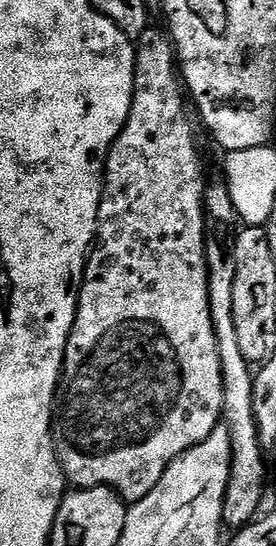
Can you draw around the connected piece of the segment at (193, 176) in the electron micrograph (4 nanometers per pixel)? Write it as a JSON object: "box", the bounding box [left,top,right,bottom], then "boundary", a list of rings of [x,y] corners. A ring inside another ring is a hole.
{"box":[52,25,224,504],"boundary":[[[150,25],[143,31],[143,33],[141,33],[140,38],[135,40],[134,46],[136,48],[136,76],[134,77],[132,104],[130,105],[130,113],[128,114],[126,125],[120,130],[120,136],[118,136],[112,143],[112,148],[108,154],[108,160],[104,166],[104,192],[102,193],[102,201],[100,202],[100,208],[98,209],[96,242],[88,256],[88,264],[84,270],[84,284],[80,287],[80,299],[76,302],[76,316],[74,317],[74,325],[72,326],[72,332],[70,333],[68,344],[66,345],[64,369],[60,377],[60,385],[58,388],[58,395],[60,398],[58,403],[58,414],[55,416],[54,426],[52,428],[52,439],[56,443],[56,456],[60,458],[60,464],[64,470],[65,480],[67,480],[73,488],[109,487],[119,493],[119,495],[129,504],[134,504],[142,497],[146,497],[146,493],[150,493],[150,489],[154,489],[154,485],[158,485],[158,481],[162,481],[162,473],[166,473],[166,469],[178,458],[179,455],[186,453],[190,449],[194,449],[194,445],[206,441],[206,437],[210,437],[210,433],[214,433],[214,429],[221,426],[222,416],[224,414],[222,365],[220,364],[220,358],[218,357],[218,341],[214,337],[214,321],[210,321],[208,262],[206,261],[206,253],[204,252],[204,245],[206,242],[206,234],[204,235],[204,223],[206,224],[206,216],[204,213],[204,188],[206,186],[206,178],[204,179],[204,163],[200,160],[200,147],[196,144],[196,131],[191,127],[192,119],[188,116],[189,104],[186,102],[186,88],[178,70],[176,48],[167,30],[161,29],[161,31],[159,31],[159,29],[156,28],[156,25]]]}

